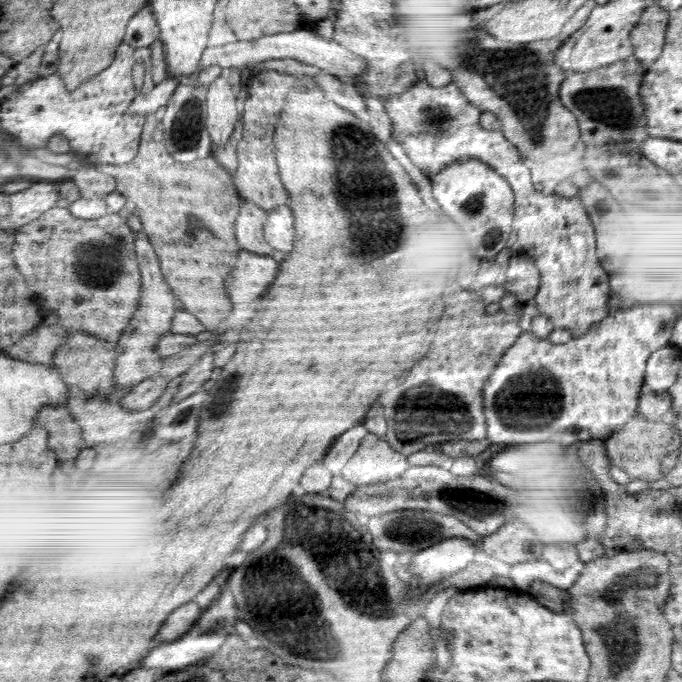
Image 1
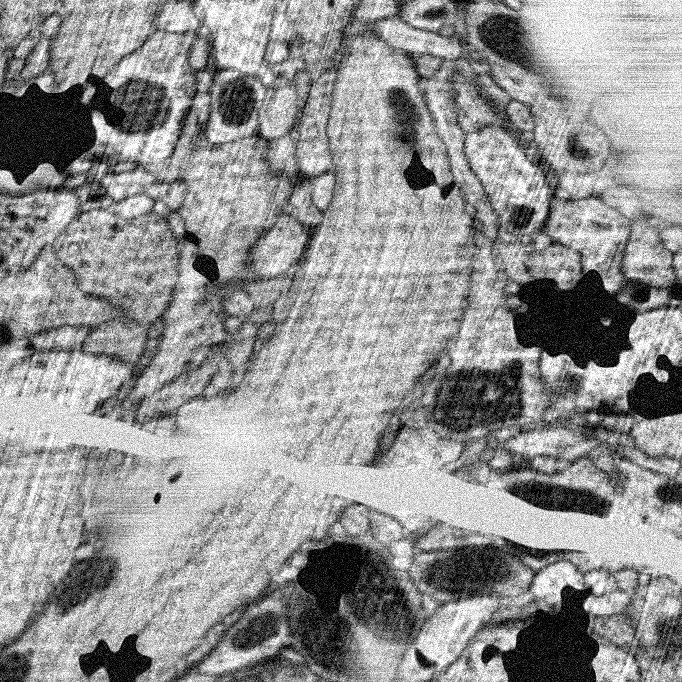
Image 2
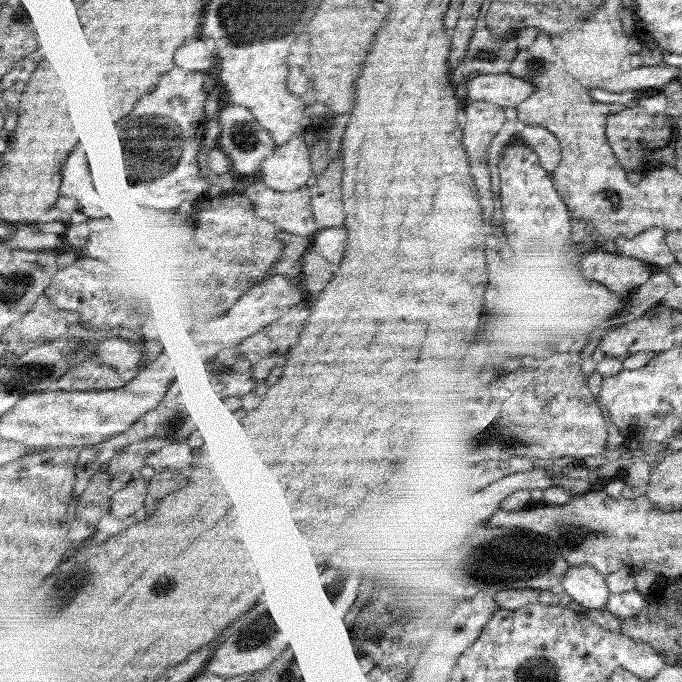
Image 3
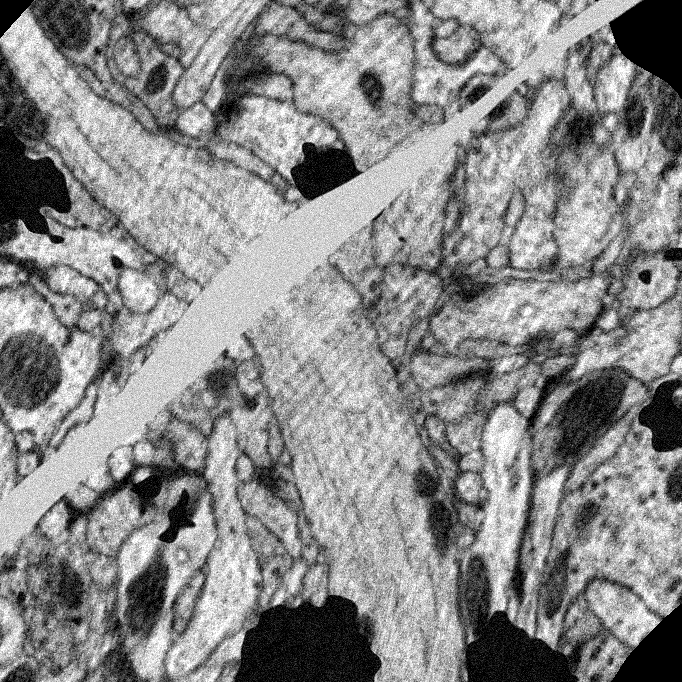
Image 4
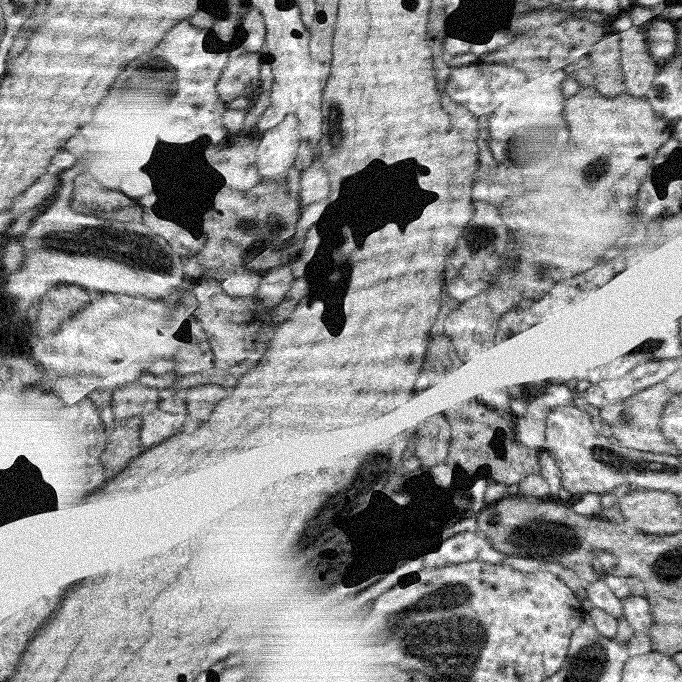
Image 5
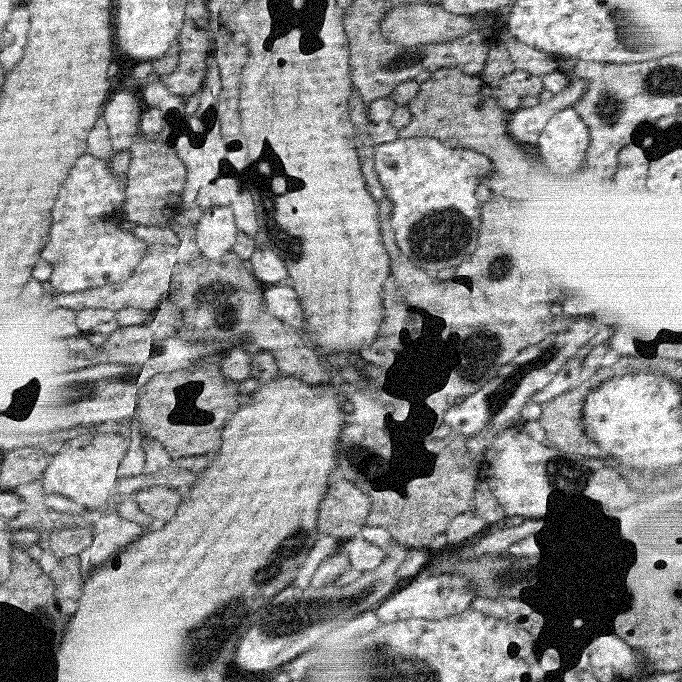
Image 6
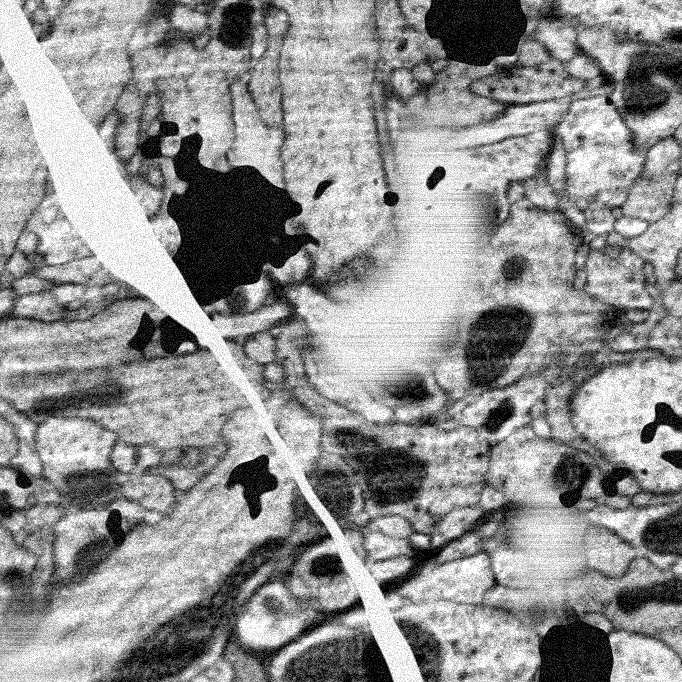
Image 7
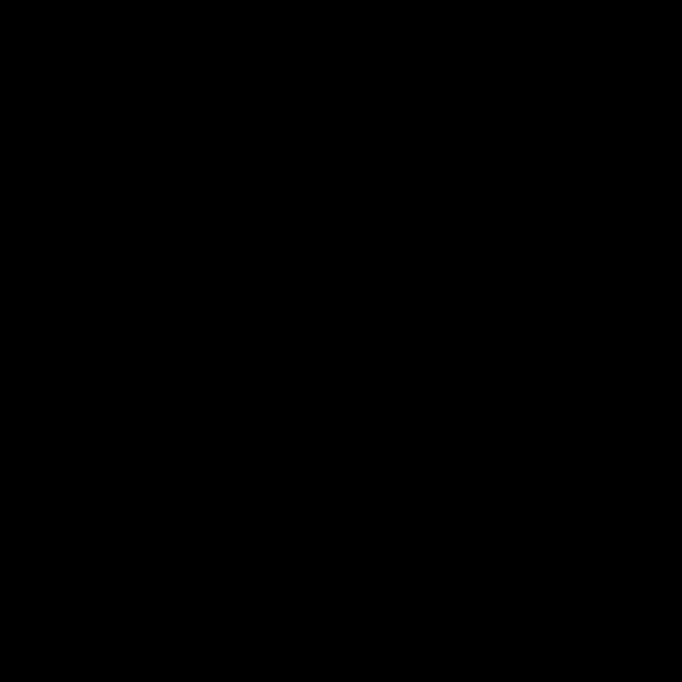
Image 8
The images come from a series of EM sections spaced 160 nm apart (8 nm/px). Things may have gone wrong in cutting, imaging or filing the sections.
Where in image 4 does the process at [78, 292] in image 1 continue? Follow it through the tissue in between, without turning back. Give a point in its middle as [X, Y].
[110, 524]

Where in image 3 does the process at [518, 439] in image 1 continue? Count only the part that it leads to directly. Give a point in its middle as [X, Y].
[634, 399]

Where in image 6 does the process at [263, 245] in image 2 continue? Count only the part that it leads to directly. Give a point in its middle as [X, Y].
[87, 470]

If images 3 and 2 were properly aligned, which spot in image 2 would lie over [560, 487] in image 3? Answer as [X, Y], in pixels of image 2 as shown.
[537, 450]

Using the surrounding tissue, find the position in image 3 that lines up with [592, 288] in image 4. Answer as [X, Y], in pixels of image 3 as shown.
[631, 459]

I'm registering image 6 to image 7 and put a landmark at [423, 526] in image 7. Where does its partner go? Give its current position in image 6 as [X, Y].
[418, 534]

